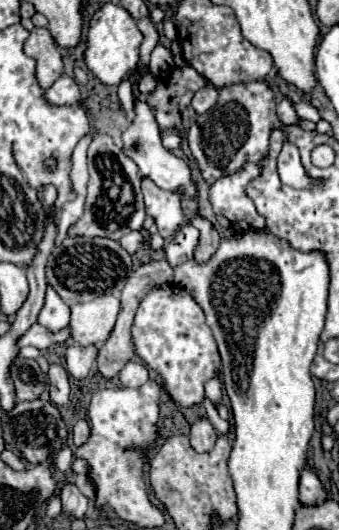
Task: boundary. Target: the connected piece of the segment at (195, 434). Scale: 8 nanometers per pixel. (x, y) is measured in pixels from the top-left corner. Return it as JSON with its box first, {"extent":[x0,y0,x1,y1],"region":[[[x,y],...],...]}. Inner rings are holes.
{"extent":[190,418,218,452],"region":[[[208,418],[196,420],[190,428],[190,444],[196,452],[208,452],[214,448],[214,442],[218,438],[218,432],[208,422]]]}

